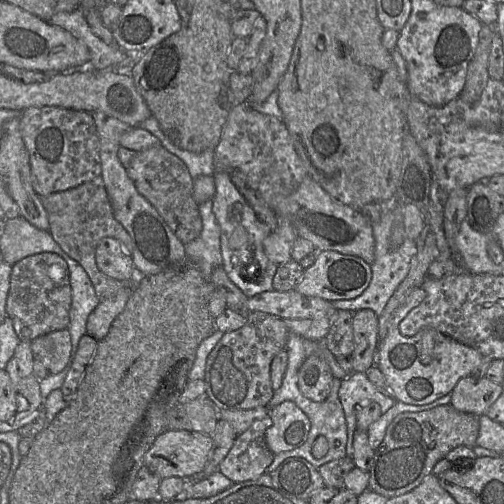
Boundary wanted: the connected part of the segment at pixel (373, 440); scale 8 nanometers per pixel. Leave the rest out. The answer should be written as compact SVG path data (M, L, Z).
M450 394L440 397L429 404L423 405L412 405L403 403L401 401L396 401L395 404L388 411L383 413L381 417L377 421L372 423L367 429L367 435L370 446L373 449L376 449L381 444L387 426L398 414L403 412L423 412L426 410L430 410L436 406L448 405L450 404L450 401L451 401Z

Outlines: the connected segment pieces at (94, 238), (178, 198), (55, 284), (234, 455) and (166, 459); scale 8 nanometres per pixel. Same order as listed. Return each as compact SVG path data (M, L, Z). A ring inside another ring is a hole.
M101 176L95 177L76 188L51 193L40 197L40 199L48 216L48 232L60 248L83 267L100 300L111 297L123 288L134 288L137 276L131 281L119 281L105 275L96 263L95 252L102 238L117 239L130 255L133 250L133 242L128 232L114 217L112 205Z
M162 145L136 152L128 169L128 175L138 192L159 212L175 236L187 244L196 239L202 231L199 204L194 199L193 178L186 164Z
M39 253L12 265L6 312L20 341L32 341L39 336L68 329L71 302L69 269L60 256Z
M271 418L255 420L235 441L219 465L218 471L233 483L256 479L268 473L274 453L265 441L266 429L271 425Z
M167 429L144 455L151 472L159 478L197 476L208 460L212 435L197 431Z

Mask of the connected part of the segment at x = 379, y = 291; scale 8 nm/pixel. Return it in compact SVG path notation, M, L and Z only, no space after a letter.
M371 203L380 204L382 206L381 219L376 224L372 224L376 250L375 260L372 264L372 279L367 289L357 298L350 300L330 301L337 310L348 310L357 312L361 309L371 309L380 316L388 303L391 296L394 294L398 286L406 278L410 262L416 253L416 241L407 238L398 249L391 248L391 233L394 223L394 215L389 203Z

